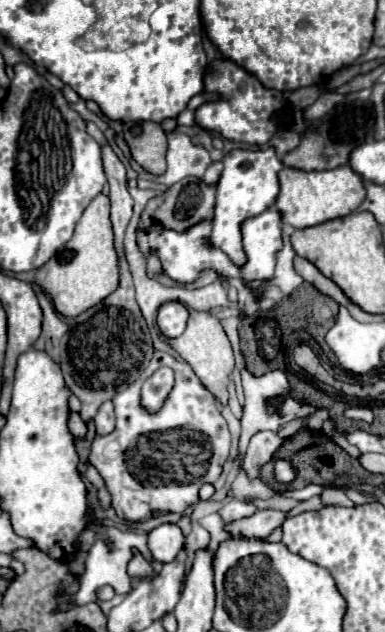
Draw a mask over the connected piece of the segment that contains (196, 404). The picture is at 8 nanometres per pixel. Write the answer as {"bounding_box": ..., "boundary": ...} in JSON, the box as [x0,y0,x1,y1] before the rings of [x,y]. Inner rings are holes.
{"bounding_box":[89,352,229,512],"boundary":[[[155,352],[149,366],[143,370],[143,374],[123,392],[115,394],[113,398],[115,404],[115,430],[105,436],[95,436],[91,442],[91,454],[89,462],[99,470],[103,476],[111,496],[113,496],[113,508],[119,508],[121,500],[121,490],[123,488],[133,488],[133,490],[147,490],[151,496],[151,510],[153,512],[185,512],[187,506],[195,504],[199,500],[199,488],[205,482],[215,482],[221,476],[221,468],[225,460],[229,458],[229,430],[227,422],[221,416],[219,404],[213,398],[213,394],[199,382],[195,372],[187,362],[179,362],[167,352]],[[161,366],[169,366],[175,372],[175,384],[173,390],[169,392],[163,408],[157,412],[149,412],[145,408],[139,408],[139,392],[141,384]]]}

